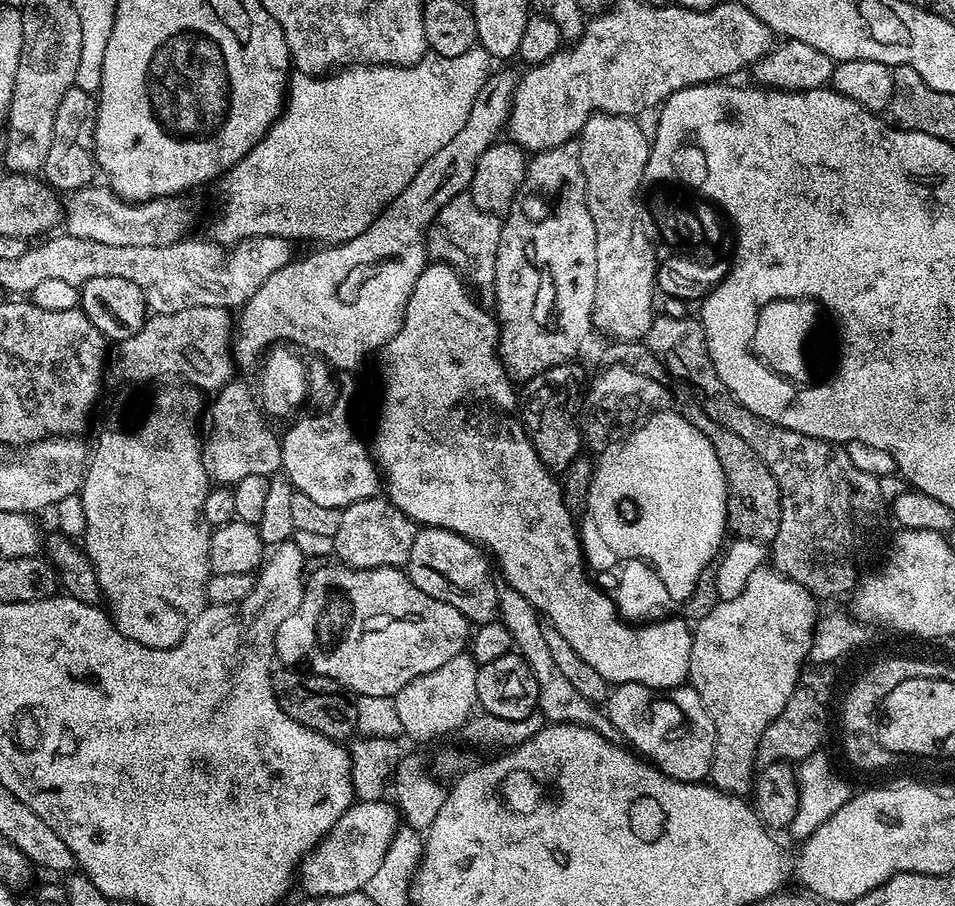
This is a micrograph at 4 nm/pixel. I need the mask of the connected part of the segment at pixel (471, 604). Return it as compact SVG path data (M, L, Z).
M421 527L410 549L406 571L422 594L430 594L430 598L438 598L438 602L454 606L454 610L458 610L473 625L479 626L497 619L497 581L492 580L493 569L489 557L465 536L445 528Z

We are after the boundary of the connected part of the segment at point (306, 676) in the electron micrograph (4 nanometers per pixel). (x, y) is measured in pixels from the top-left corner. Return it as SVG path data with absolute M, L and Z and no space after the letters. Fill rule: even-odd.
M275 669L271 678L271 689L274 690L275 701L278 702L278 706L281 706L284 713L300 725L324 737L344 742L351 739L356 732L356 712L355 703L347 695L340 693L339 688L339 685L332 679L297 669Z

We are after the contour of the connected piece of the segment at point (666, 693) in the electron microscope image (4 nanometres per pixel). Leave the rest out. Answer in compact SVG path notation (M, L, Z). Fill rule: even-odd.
M617 684L608 693L606 715L618 730L620 740L631 745L659 772L691 784L703 781L711 773L716 727L695 688L661 690L641 684Z

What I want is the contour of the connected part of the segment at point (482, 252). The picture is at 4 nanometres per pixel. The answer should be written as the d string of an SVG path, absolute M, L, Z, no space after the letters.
M461 194L450 198L436 211L426 233L426 252L433 261L449 264L456 269L469 285L491 286L496 273L496 259L500 245L499 215L478 210L471 195Z

